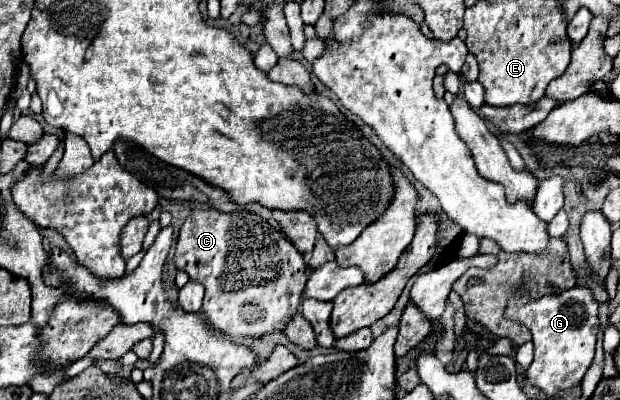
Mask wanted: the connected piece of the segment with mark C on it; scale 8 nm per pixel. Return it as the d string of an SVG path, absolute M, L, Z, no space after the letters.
M192 210L180 228L174 266L206 290L202 314L210 326L230 338L262 338L284 330L298 314L306 286L306 264L292 242L252 212L226 214Z

